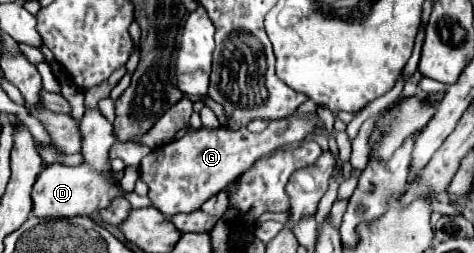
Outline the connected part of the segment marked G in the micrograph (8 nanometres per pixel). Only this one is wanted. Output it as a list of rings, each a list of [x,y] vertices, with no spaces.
[[[291,114],[285,120],[269,122],[269,126],[259,134],[253,134],[247,128],[231,132],[225,128],[211,130],[201,126],[199,130],[147,154],[139,164],[139,178],[149,186],[149,200],[163,216],[171,218],[175,214],[191,214],[205,200],[249,170],[257,158],[267,156],[281,146],[309,138],[317,124],[317,114]]]

